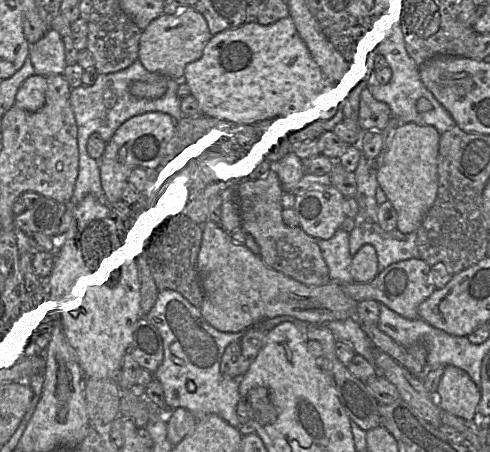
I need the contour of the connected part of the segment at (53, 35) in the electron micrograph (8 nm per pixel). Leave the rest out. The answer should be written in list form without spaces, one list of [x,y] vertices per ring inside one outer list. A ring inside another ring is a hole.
[[[49,30],[35,44],[30,46],[29,58],[36,75],[48,77],[62,75],[67,67],[65,46],[57,31]]]

